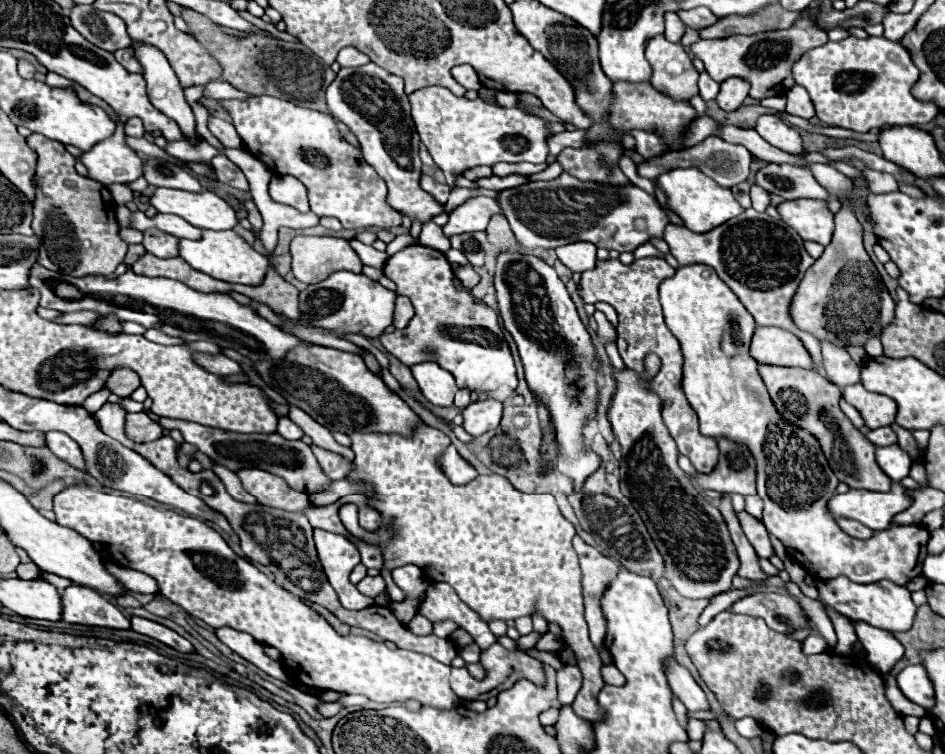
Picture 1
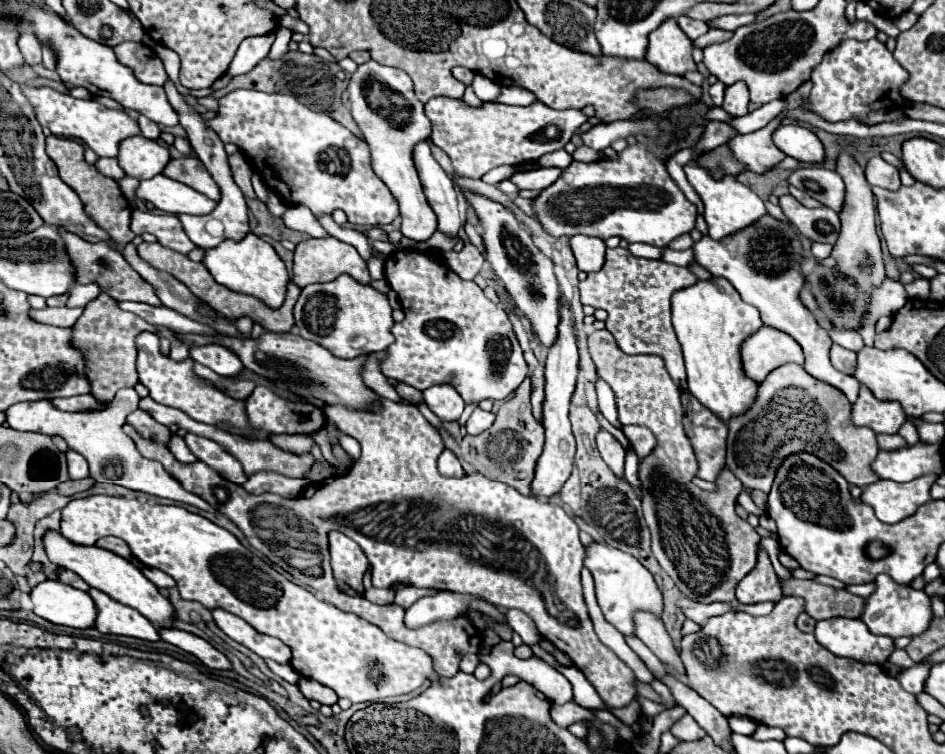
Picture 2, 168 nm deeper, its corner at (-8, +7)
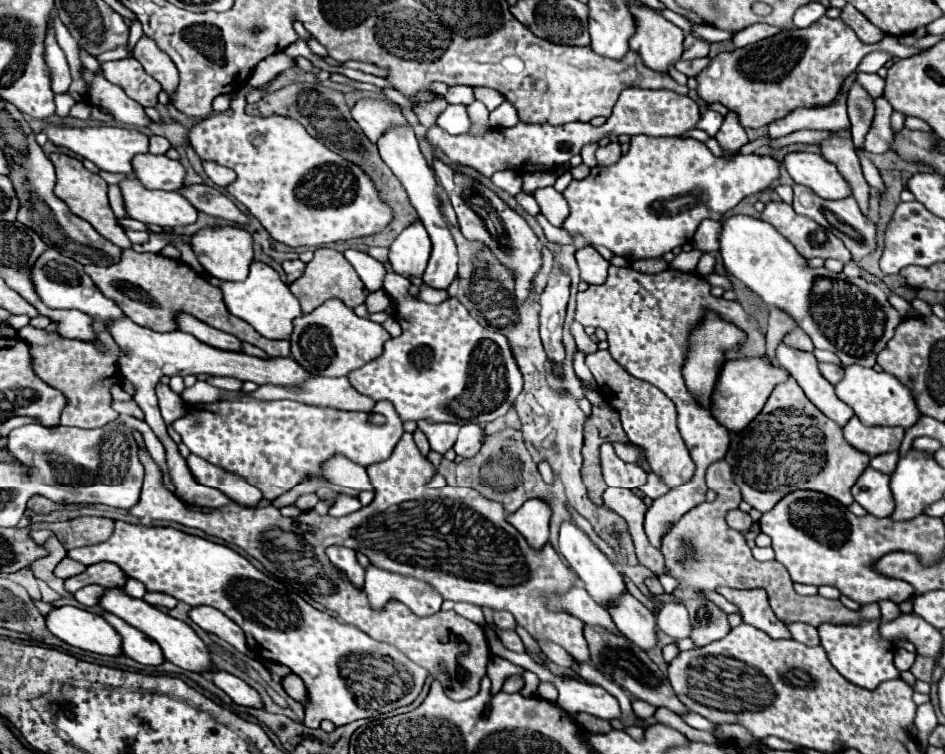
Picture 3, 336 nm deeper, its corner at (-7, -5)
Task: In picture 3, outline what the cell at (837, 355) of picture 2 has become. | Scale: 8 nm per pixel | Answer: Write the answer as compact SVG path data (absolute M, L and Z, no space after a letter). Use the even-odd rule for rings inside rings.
M820 363L818 367L820 367L820 373L822 373L832 385L836 385L836 383L844 377L844 367L840 367L840 365L834 365L834 363Z

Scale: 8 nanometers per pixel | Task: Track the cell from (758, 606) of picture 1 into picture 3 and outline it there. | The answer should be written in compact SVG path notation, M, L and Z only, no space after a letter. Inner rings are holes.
M670 601L666 603L660 613L658 613L658 629L664 631L666 635L674 637L674 639L682 639L682 637L688 637L692 627L690 627L690 621L688 621L688 611L682 603L676 603L676 601Z

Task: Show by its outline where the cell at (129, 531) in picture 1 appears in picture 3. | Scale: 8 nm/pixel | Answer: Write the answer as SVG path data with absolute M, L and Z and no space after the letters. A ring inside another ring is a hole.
M124 521L114 523L114 533L108 541L92 545L92 547L76 547L68 551L68 557L92 565L100 561L112 561L120 565L120 569L134 579L140 579L148 591L164 591L174 595L178 601L188 603L190 607L210 605L230 617L238 627L242 627L250 651L258 659L274 661L288 665L292 673L296 673L308 689L310 703L306 703L304 725L319 728L320 721L330 720L336 727L346 725L356 719L374 717L380 713L394 711L398 707L410 705L422 691L422 685L428 677L428 671L416 663L412 663L404 653L390 647L388 643L374 641L358 627L340 623L336 617L314 609L300 595L286 589L276 579L260 573L246 557L236 553L234 549L212 543L204 537L188 535L174 527L148 527L148 525L132 525Z

